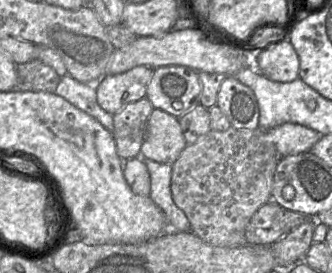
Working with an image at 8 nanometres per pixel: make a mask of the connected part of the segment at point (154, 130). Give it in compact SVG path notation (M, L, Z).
M154 108L147 120L140 157L173 165L186 145L178 118Z

